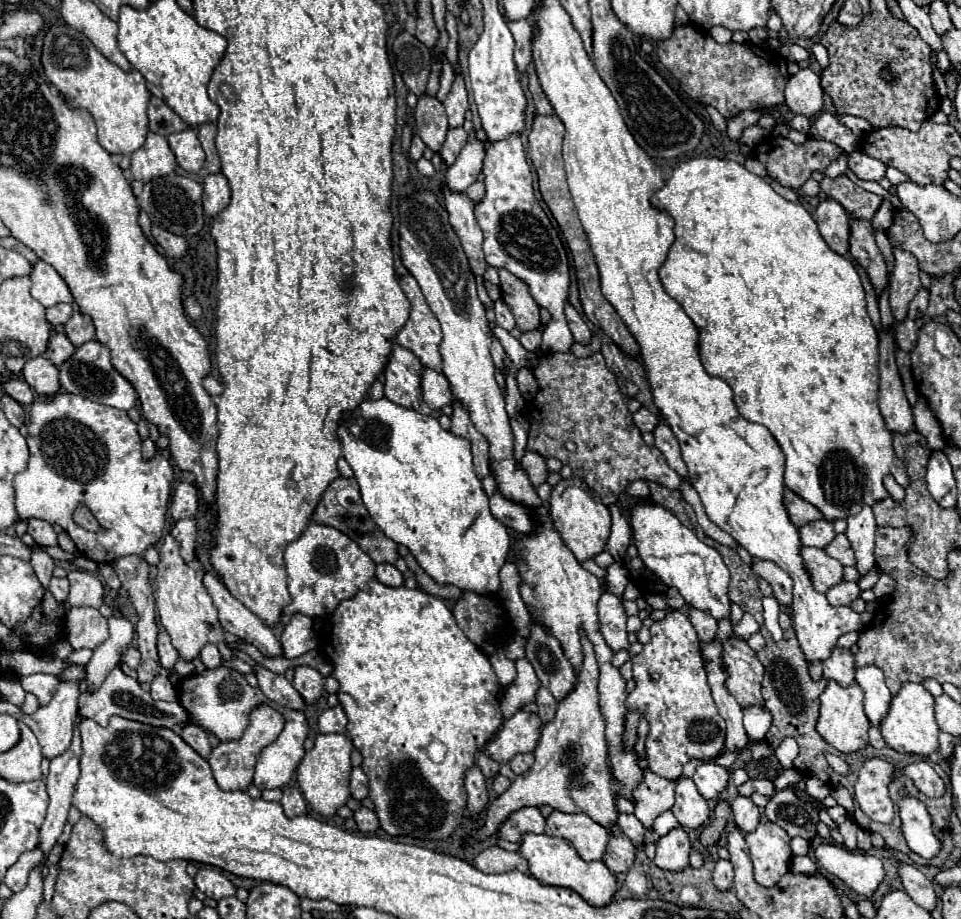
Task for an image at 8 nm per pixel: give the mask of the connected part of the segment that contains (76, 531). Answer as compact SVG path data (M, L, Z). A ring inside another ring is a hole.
M57 392L53 400L35 402L31 406L27 446L31 452L29 466L25 472L19 472L13 482L19 520L41 518L51 524L59 524L71 536L81 556L105 564L113 562L115 558L139 554L161 538L167 502L175 478L173 466L161 454L149 462L141 458L141 438L137 434L137 424L129 420L125 410L97 404L69 392ZM79 504L87 504L91 508L101 526L101 532L89 532L73 522L73 510Z

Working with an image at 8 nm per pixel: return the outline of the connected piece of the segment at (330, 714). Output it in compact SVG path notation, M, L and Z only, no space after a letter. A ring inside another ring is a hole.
M337 704L335 708L327 708L319 716L319 730L321 730L321 734L345 732L345 726L347 726L347 716L345 716L345 710L343 710L341 704Z

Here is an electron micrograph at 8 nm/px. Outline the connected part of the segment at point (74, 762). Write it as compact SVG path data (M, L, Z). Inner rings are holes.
M75 724L75 734L73 734L71 746L59 758L51 760L51 770L45 778L47 792L51 798L45 822L39 830L39 850L43 852L45 858L51 854L51 850L67 822L73 788L79 778L79 756L81 756L81 740L79 740L77 724Z

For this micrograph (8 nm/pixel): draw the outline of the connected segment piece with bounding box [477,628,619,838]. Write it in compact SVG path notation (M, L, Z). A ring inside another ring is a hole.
M585 630L581 632L583 644L583 666L577 672L577 682L573 690L559 700L555 718L547 722L541 730L539 744L533 752L535 764L511 782L509 790L505 790L497 800L487 804L485 826L477 832L477 838L491 836L499 824L515 810L525 806L543 806L549 804L561 812L583 812L591 816L597 824L609 826L617 822L617 806L613 798L613 784L607 768L607 740L605 740L605 718L599 706L599 664L595 658L595 650Z

